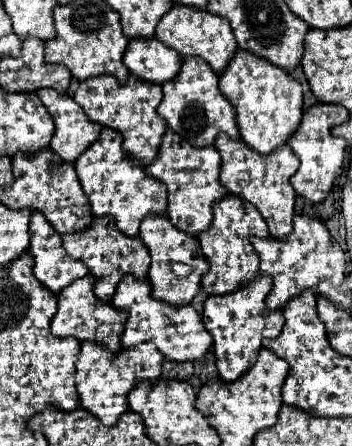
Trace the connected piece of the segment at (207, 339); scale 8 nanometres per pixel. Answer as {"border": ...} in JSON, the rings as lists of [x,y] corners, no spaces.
{"border":[[[125,276],[119,282],[111,304],[113,308],[127,312],[127,320],[123,324],[125,330],[121,334],[123,348],[133,348],[139,342],[145,342],[147,336],[167,360],[195,362],[203,358],[213,344],[211,334],[205,330],[201,316],[191,304],[187,304],[187,308],[167,308],[167,304],[155,304],[155,300],[151,300],[151,292],[147,292],[147,280],[135,280],[133,276]]]}

